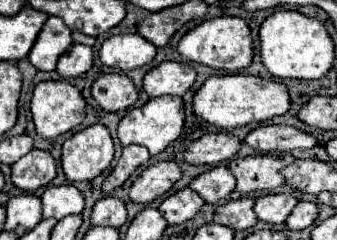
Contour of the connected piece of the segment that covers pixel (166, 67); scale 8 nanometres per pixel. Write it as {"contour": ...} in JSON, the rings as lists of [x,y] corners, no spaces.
{"contour":[[[163,61],[145,75],[143,89],[147,91],[149,97],[183,95],[195,83],[195,77],[197,73],[191,65],[177,61]]]}

